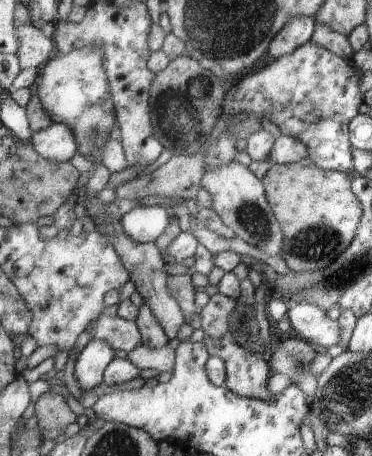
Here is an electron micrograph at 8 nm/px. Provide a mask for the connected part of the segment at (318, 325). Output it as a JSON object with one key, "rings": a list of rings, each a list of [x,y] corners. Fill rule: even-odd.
{"rings":[[[306,302],[291,304],[286,312],[296,335],[324,351],[341,343],[338,320],[332,320],[318,305]]]}

